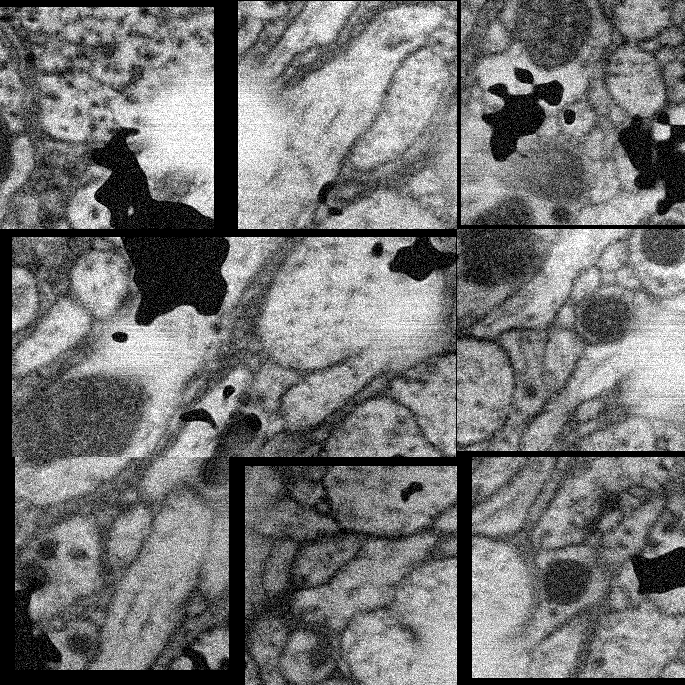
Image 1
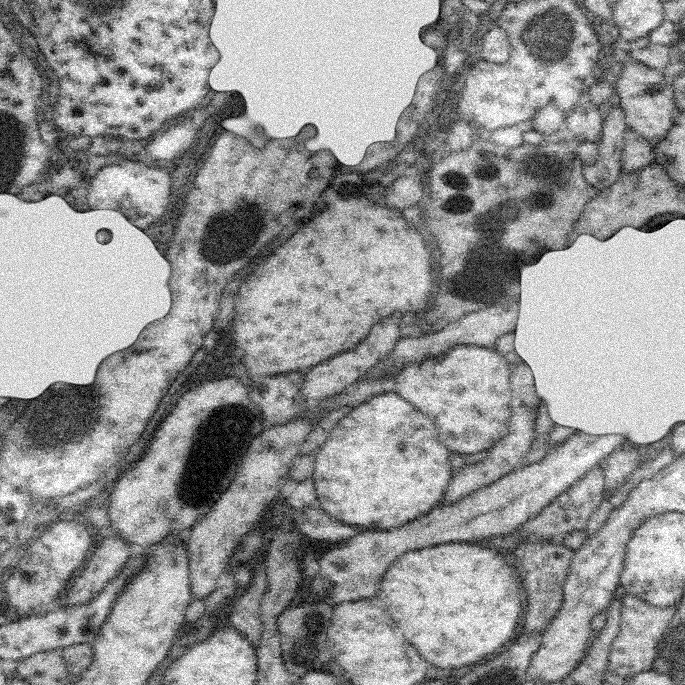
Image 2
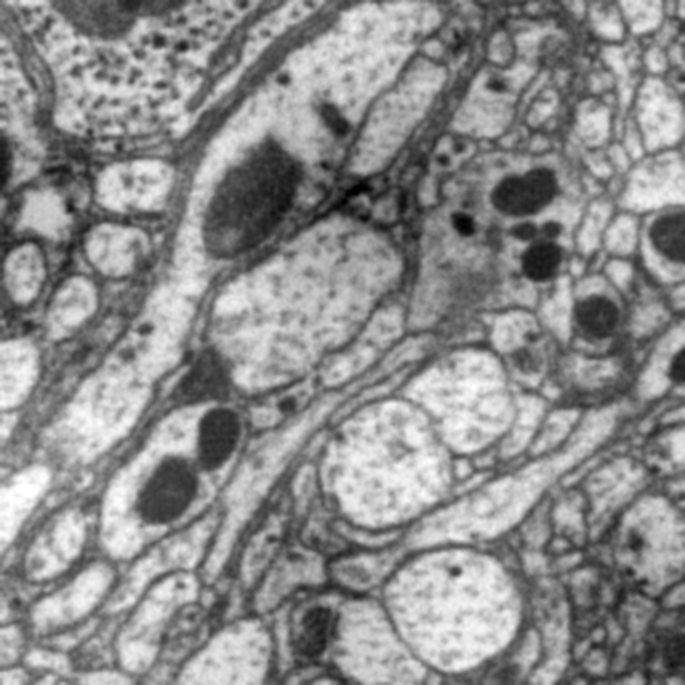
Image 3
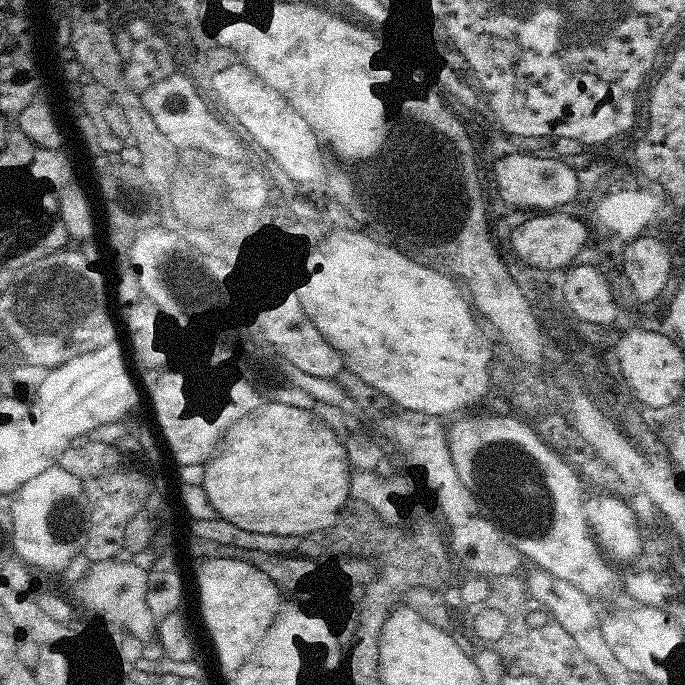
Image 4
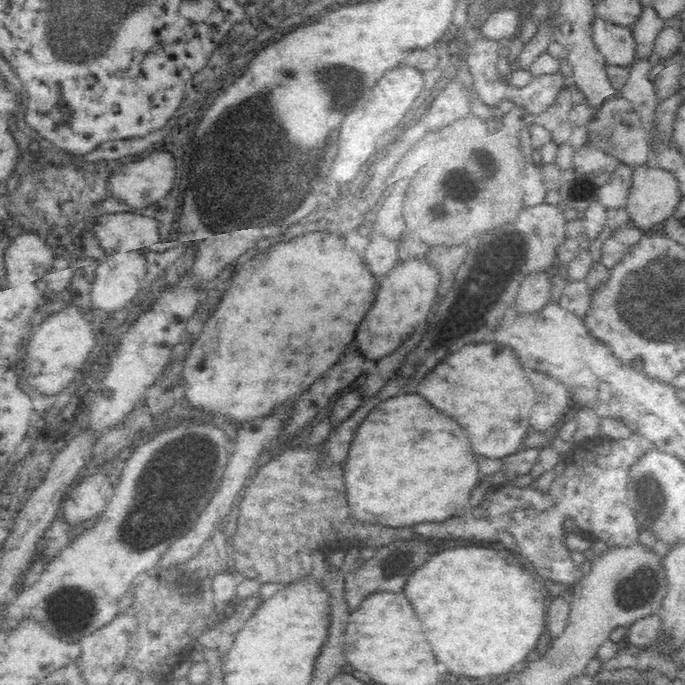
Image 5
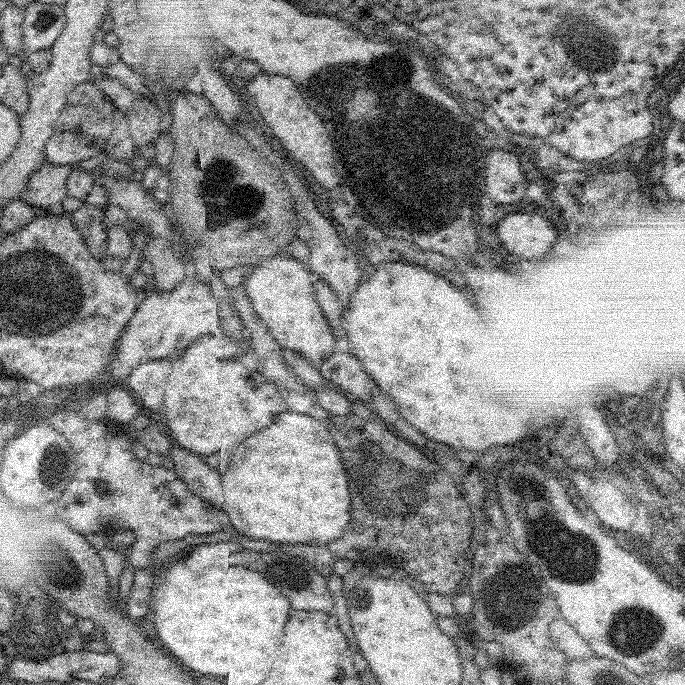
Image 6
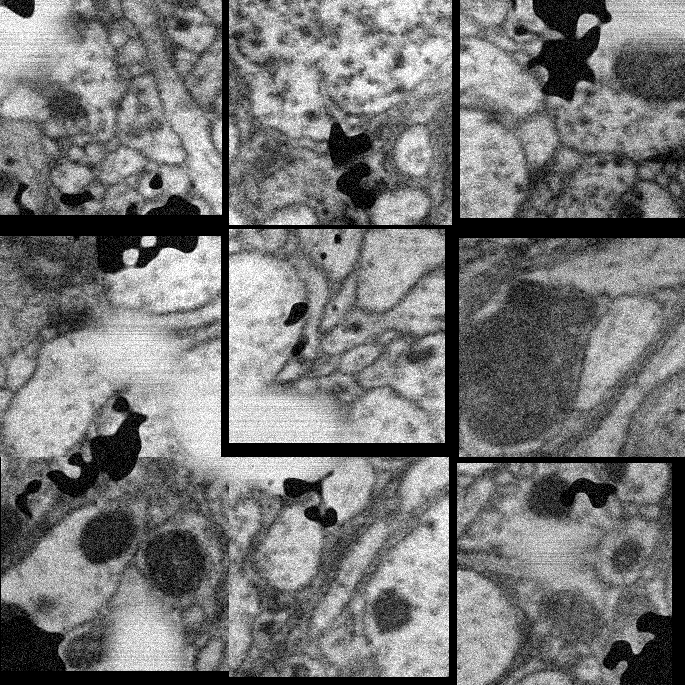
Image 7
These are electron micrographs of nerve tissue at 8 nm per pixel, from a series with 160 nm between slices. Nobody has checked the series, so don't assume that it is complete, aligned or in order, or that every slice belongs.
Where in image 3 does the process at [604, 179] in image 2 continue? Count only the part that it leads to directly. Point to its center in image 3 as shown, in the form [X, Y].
[626, 60]

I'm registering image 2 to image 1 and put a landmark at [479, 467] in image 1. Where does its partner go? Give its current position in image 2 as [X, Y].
[465, 474]

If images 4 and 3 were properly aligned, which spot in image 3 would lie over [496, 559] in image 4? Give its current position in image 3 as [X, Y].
[178, 557]

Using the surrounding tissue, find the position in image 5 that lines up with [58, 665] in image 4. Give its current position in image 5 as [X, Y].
[663, 665]

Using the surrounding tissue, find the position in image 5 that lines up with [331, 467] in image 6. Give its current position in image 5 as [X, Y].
[369, 450]

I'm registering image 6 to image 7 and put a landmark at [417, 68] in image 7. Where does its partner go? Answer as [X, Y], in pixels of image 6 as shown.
[490, 84]

